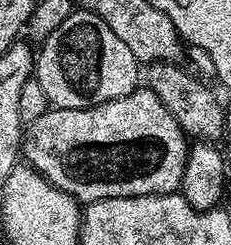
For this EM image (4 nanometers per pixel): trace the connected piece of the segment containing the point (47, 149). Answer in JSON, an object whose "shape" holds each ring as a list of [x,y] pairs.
{"shape":[[[140,86],[137,87],[135,92],[126,94],[122,98],[114,98],[110,102],[102,102],[98,106],[90,106],[89,108],[49,107],[48,112],[42,114],[42,118],[34,118],[34,122],[23,129],[22,156],[39,176],[45,176],[51,184],[58,186],[58,190],[70,194],[75,200],[81,201],[85,205],[89,205],[93,204],[96,200],[105,200],[106,198],[118,198],[119,196],[161,196],[167,192],[177,191],[182,182],[183,170],[186,168],[189,147],[189,137],[174,118],[174,114],[170,114],[170,110],[166,110],[162,98],[158,98],[158,94],[151,92],[147,86]]]}

